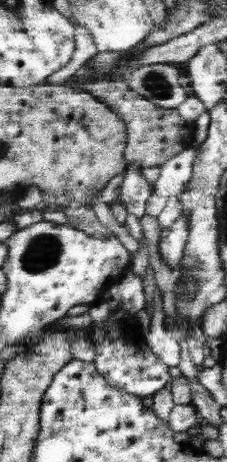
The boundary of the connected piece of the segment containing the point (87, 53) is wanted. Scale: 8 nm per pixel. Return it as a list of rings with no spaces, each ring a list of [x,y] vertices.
[[[79,23],[73,24],[73,27],[75,34],[75,49],[73,55],[65,67],[62,67],[59,71],[56,71],[47,77],[45,81],[47,84],[63,84],[63,79],[65,79],[65,77],[75,75],[77,71],[79,71],[79,69],[81,69],[81,67],[98,52],[96,43],[94,40],[90,39],[88,30],[84,29]]]

